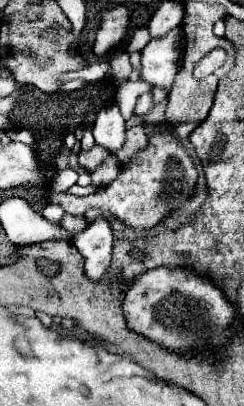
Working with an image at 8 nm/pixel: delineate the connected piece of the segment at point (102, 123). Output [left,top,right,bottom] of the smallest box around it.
[93,105,125,155]

